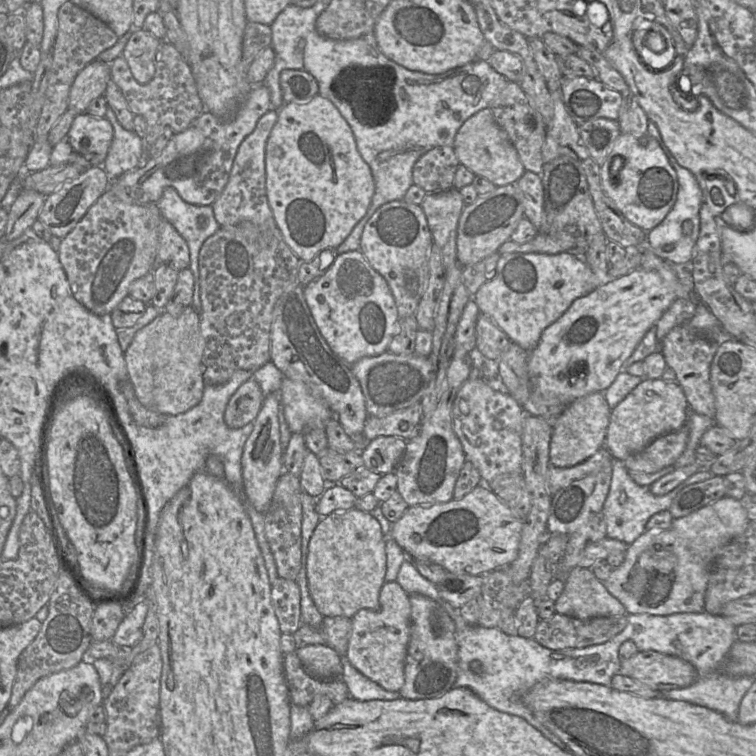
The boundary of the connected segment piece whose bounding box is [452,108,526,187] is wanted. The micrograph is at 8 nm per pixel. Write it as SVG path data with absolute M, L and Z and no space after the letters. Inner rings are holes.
M490 108L479 110L463 123L452 147L461 165L476 176L489 180L496 187L516 183L526 171L515 147L505 131L496 123Z

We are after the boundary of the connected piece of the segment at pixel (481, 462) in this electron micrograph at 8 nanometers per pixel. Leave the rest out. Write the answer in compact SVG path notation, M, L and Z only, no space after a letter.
M470 377L458 390L452 407L453 431L462 445L466 460L477 468L485 485L501 474L521 471L525 414L522 406L510 394L494 389L481 377Z

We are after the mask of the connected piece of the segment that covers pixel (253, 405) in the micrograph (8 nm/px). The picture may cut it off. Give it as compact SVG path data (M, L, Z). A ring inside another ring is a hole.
M252 378L243 383L231 396L224 414L228 427L238 429L254 422L263 405L265 395Z

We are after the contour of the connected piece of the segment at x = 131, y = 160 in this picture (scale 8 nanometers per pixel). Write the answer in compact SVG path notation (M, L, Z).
M110 108L107 109L106 119L112 124L113 138L102 167L113 180L137 168L145 160L144 149L139 136L123 128Z

